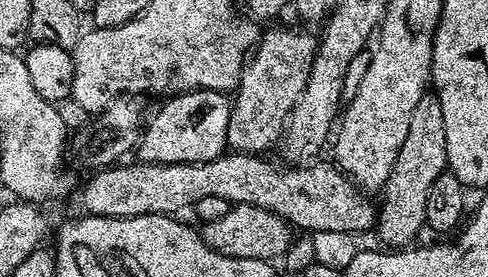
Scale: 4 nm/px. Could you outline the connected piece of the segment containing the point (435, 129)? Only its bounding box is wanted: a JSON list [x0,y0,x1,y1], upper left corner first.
[375,93,447,249]

